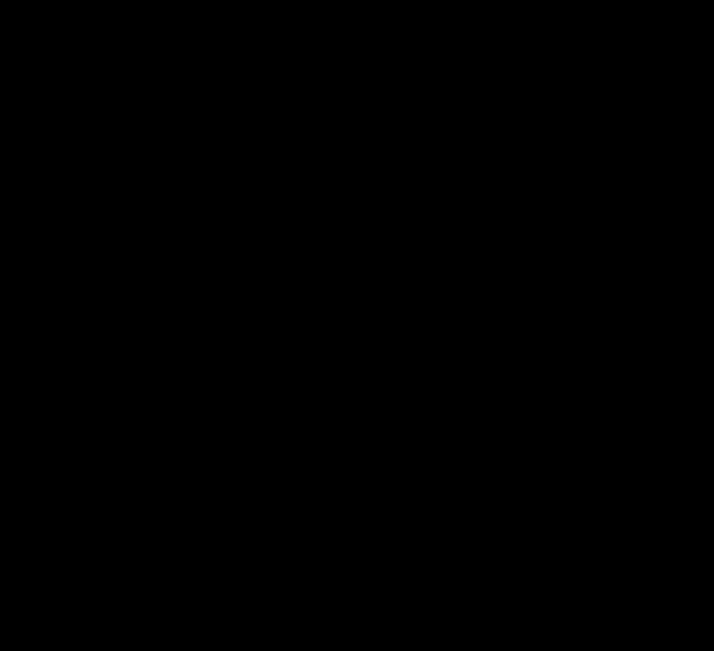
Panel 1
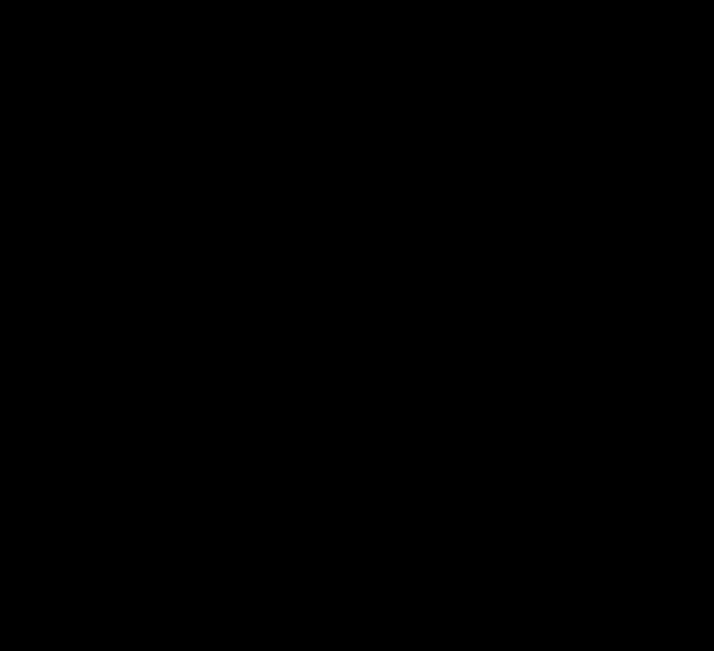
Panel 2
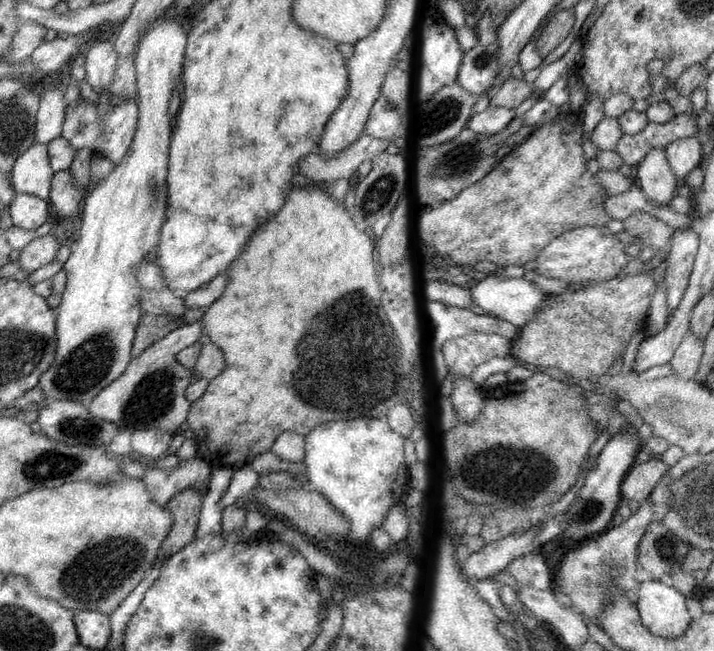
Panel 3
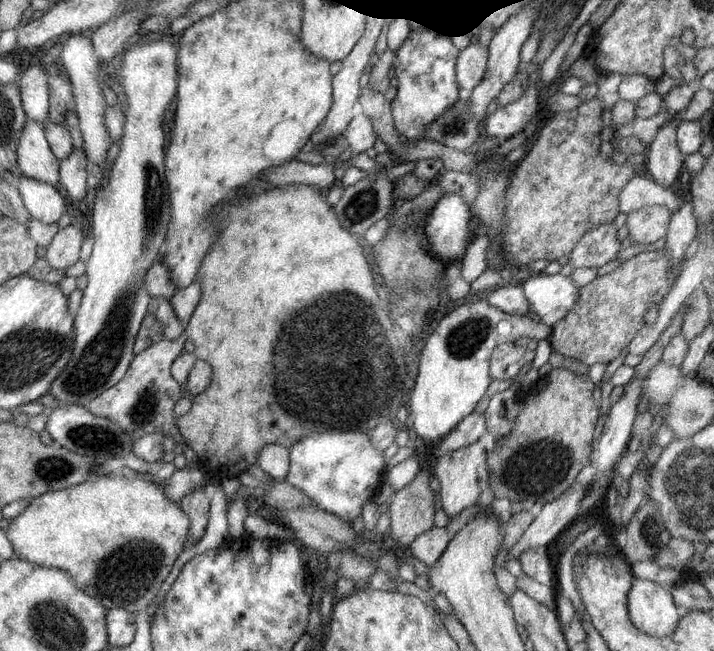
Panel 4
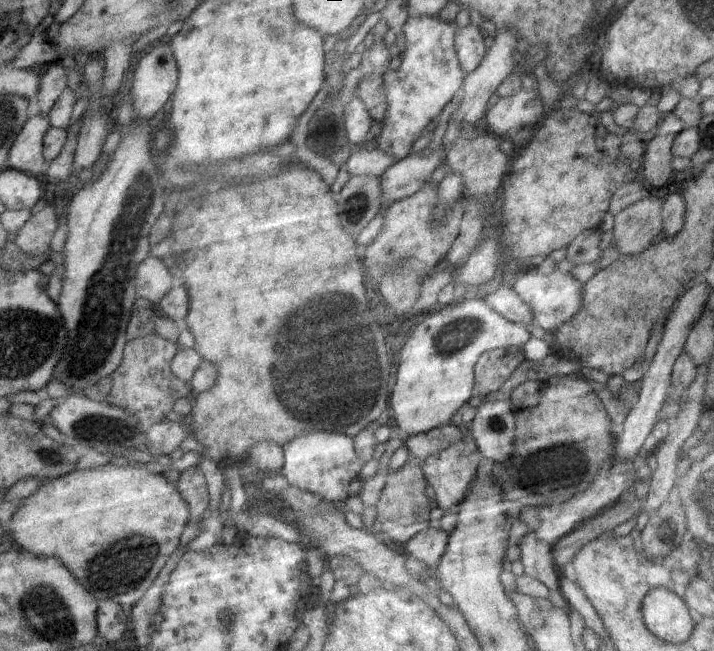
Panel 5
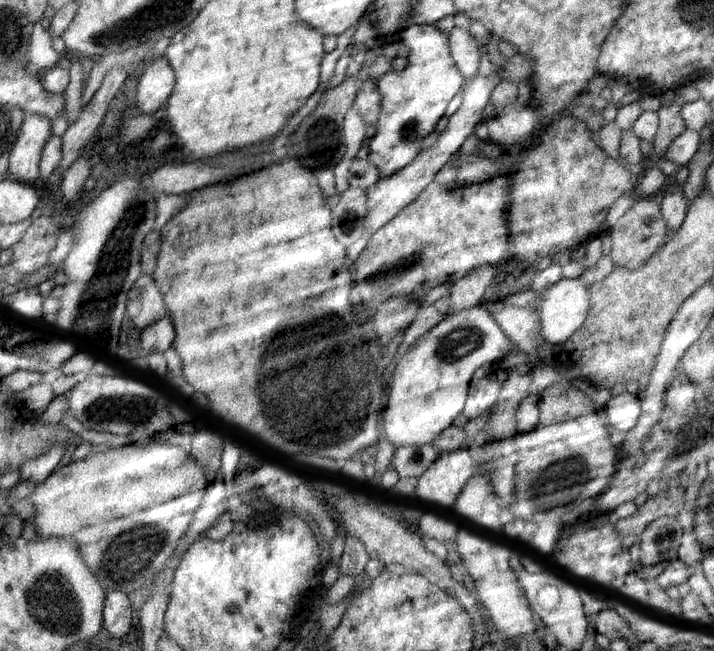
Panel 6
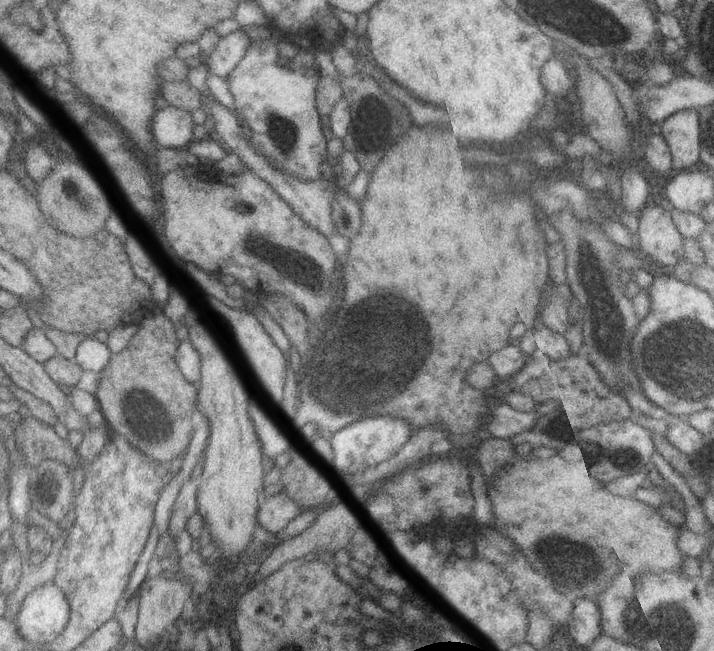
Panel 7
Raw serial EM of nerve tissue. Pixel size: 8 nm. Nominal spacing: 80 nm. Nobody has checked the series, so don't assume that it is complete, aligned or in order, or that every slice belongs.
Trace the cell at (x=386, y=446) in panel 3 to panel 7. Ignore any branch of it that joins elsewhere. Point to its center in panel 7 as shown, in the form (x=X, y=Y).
(x=366, y=442)

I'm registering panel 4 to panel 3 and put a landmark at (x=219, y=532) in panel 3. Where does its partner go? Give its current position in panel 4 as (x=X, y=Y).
(x=222, y=538)

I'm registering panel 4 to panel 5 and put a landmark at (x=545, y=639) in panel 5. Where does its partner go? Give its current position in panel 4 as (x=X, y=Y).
(x=539, y=636)

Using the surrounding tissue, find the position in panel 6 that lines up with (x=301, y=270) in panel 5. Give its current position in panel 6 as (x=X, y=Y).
(x=294, y=286)

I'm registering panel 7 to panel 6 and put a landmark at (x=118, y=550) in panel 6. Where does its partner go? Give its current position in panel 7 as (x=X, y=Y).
(x=587, y=558)

